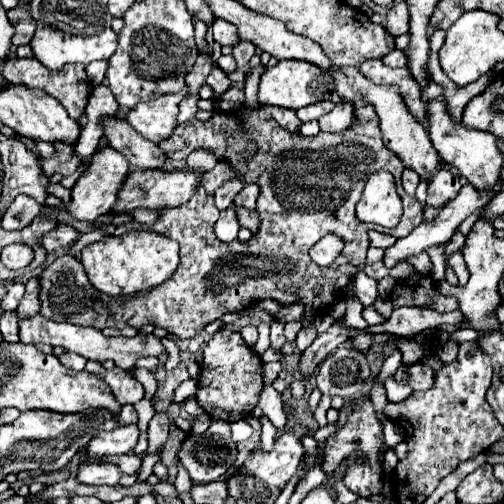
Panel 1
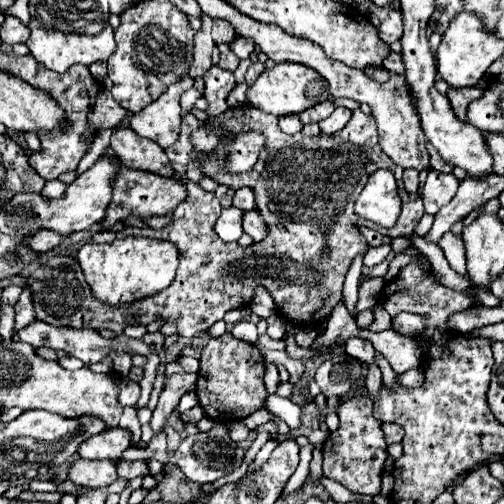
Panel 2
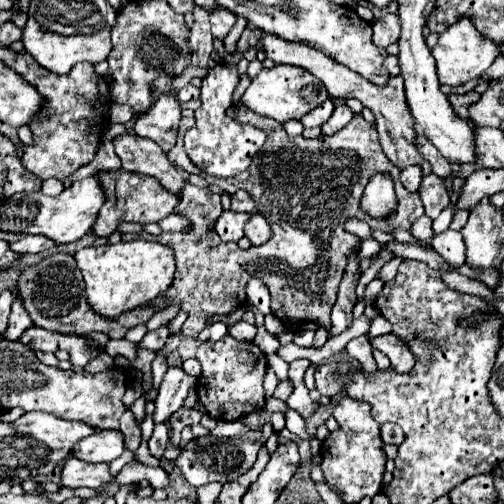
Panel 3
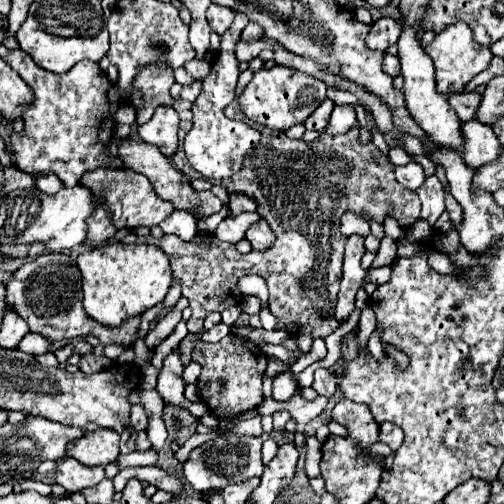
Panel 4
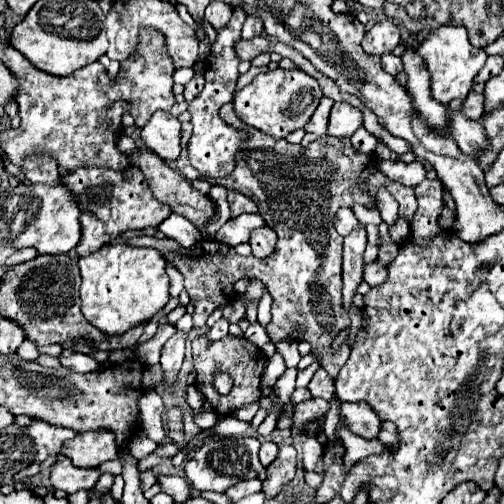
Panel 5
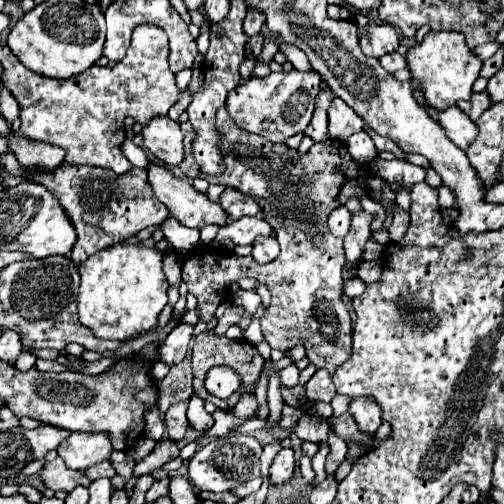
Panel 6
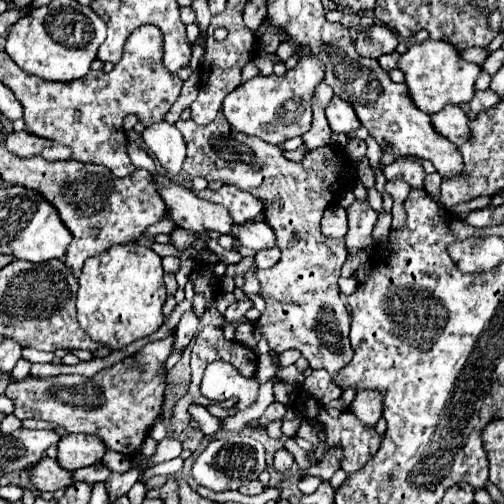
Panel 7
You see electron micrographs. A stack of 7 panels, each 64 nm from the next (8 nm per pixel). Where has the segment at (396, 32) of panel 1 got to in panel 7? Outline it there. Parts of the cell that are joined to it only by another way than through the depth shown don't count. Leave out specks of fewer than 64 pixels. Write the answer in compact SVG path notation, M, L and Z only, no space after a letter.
M376 24L376 26L368 28L368 30L362 30L356 36L354 44L356 44L356 52L360 56L380 58L382 54L390 54L390 52L396 50L398 38L396 38L396 34L390 28Z

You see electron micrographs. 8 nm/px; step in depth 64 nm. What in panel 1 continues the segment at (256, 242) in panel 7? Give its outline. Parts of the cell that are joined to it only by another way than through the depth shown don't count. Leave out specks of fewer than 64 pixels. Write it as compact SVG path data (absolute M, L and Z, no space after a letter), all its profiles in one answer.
M230 206L230 208L222 210L218 222L214 224L216 236L222 242L232 242L232 240L238 238L238 230L240 230L240 224L238 224L238 218L236 218L236 208Z

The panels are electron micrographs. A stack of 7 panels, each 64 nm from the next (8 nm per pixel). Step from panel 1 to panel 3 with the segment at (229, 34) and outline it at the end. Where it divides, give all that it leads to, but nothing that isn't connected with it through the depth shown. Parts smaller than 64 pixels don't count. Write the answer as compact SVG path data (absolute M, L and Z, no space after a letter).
M216 8L216 12L210 12L210 22L212 22L212 36L224 40L224 36L230 32L232 24L236 22L236 14L224 8Z

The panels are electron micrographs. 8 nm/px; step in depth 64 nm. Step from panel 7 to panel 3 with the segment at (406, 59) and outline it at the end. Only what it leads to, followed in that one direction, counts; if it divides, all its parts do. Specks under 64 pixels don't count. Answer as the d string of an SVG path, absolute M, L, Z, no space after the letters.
M460 18L456 24L448 26L446 32L440 34L436 46L432 48L438 80L442 86L460 86L466 84L468 80L476 80L482 72L486 72L486 68L494 62L498 54L500 54L498 44L492 40L484 40L468 18Z

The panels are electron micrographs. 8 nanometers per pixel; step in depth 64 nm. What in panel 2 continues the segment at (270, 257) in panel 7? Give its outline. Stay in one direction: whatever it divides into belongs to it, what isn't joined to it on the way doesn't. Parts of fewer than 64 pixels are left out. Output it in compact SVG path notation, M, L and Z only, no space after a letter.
M256 210L252 212L244 212L244 232L248 236L252 236L254 242L260 242L266 234L266 224L262 220L262 216L258 216Z

